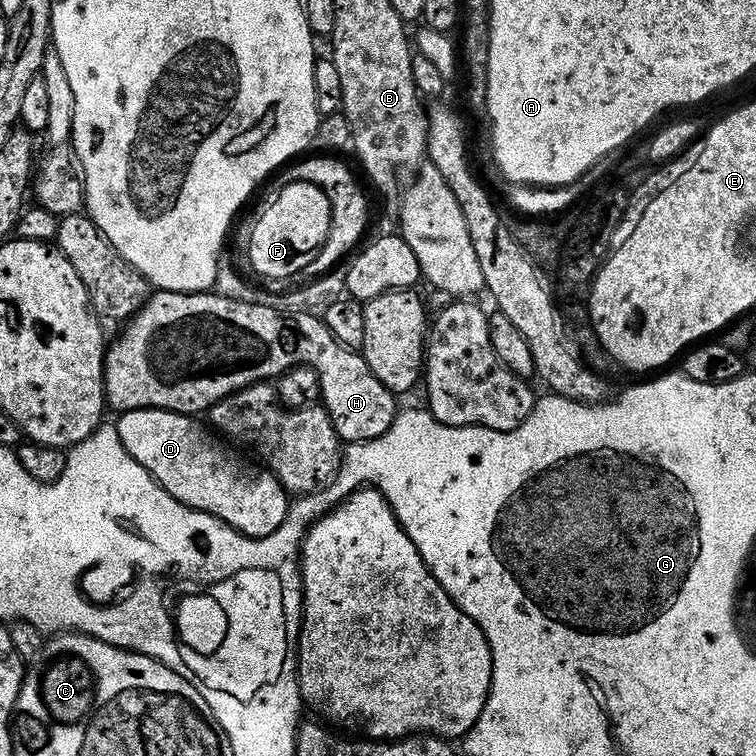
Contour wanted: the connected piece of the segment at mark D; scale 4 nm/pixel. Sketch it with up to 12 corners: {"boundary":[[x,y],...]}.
{"boundary":[[139,408],[122,446],[176,501],[248,537],[273,536],[289,493],[252,484],[191,415]]}

